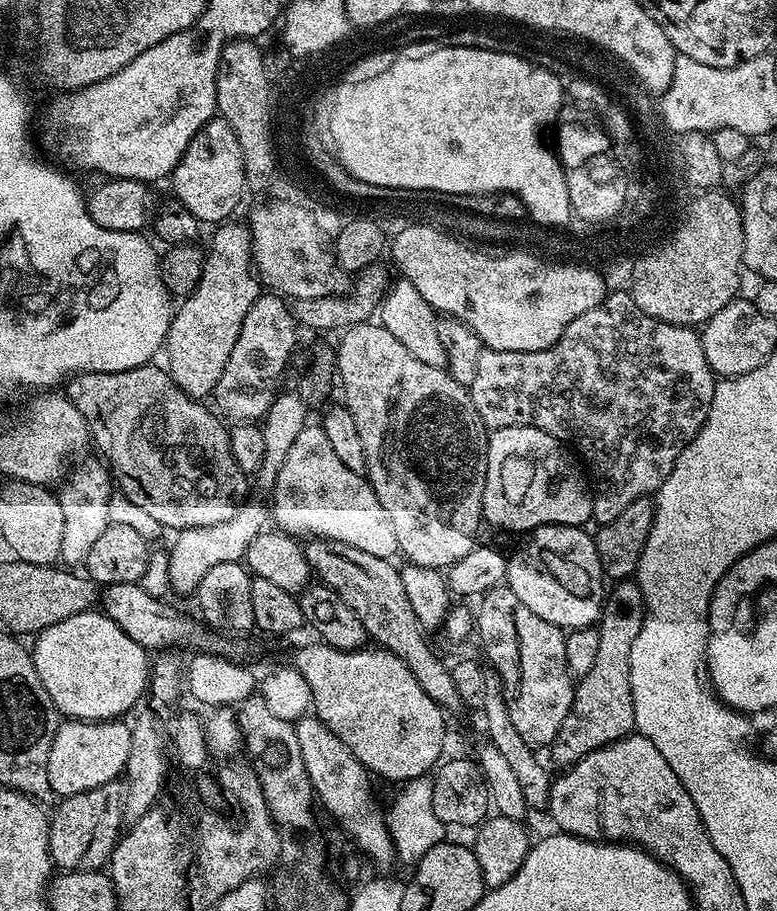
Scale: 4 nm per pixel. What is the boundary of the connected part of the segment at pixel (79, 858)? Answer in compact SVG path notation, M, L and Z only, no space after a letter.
M115 780L82 794L67 796L55 807L56 816L54 812L49 821L48 848L59 869L97 871L109 863L124 826L124 793L123 785Z

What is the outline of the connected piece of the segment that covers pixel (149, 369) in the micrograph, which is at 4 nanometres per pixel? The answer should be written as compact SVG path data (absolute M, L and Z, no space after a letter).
M149 362L125 372L81 372L67 381L66 395L78 406L82 418L86 418L91 443L95 451L97 448L101 452L97 453L107 464L119 495L146 510L146 514L160 523L161 529L183 530L230 522L249 499L250 476L234 462L225 421L211 407L208 409L207 403L186 394L174 382L167 367L159 368L156 362Z

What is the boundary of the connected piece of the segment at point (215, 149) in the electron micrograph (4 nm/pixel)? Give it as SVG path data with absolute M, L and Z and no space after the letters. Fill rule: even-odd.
M213 118L206 126L202 126L202 130L198 130L198 134L194 134L186 154L182 154L178 166L172 171L171 184L173 190L176 191L173 192L175 199L180 200L182 206L186 206L186 210L190 210L190 214L194 214L194 218L200 220L201 225L216 226L231 217L228 215L239 206L240 195L246 192L246 181L242 162L242 146L238 146L238 138L234 138L234 130L230 130L225 120Z

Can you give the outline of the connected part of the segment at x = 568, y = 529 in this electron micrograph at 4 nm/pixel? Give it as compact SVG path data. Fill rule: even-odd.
M547 524L536 529L527 537L528 545L525 548L520 548L516 553L507 557L508 573L506 579L506 587L514 590L514 594L518 594L518 602L522 602L522 606L526 606L530 610L534 610L534 614L538 614L538 618L546 618L546 622L550 622L554 626L558 626L561 630L571 630L573 628L590 628L599 621L600 612L604 609L606 599L606 577L600 559L598 558L598 550L596 549L596 541L591 535L587 536L584 533L585 529L580 526L570 524Z

